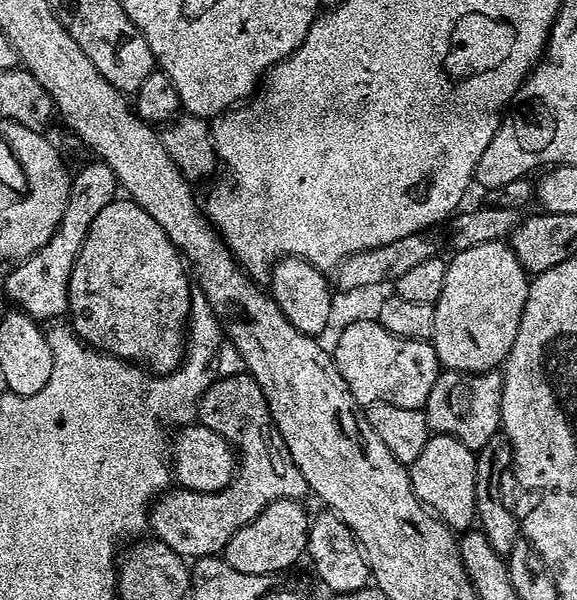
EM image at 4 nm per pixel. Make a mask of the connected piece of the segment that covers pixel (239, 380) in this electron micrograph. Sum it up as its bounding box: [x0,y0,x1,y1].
[149,372,310,560]

